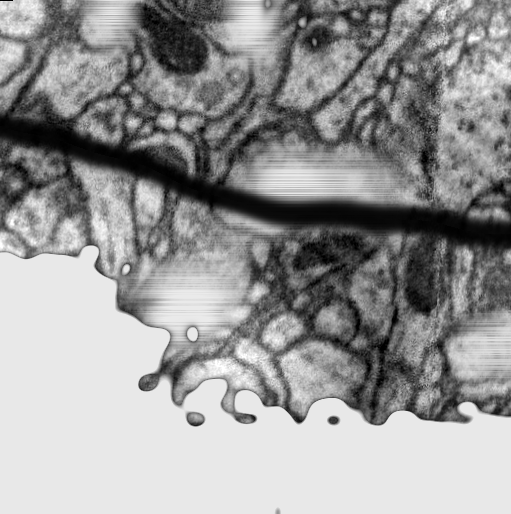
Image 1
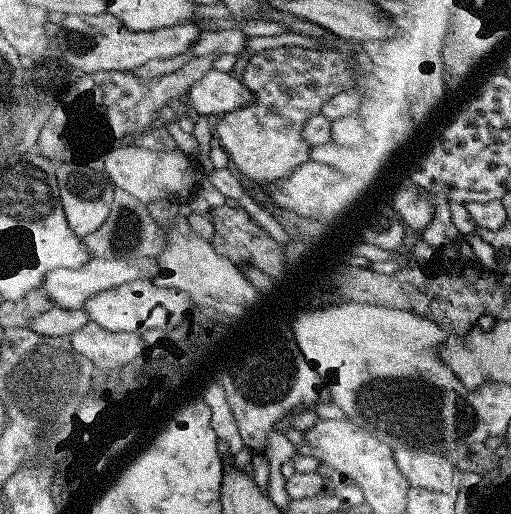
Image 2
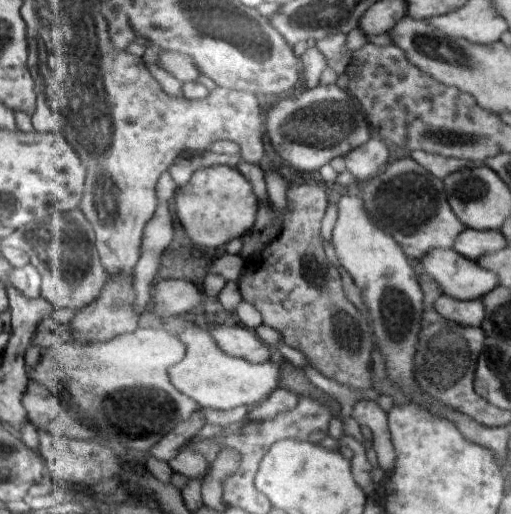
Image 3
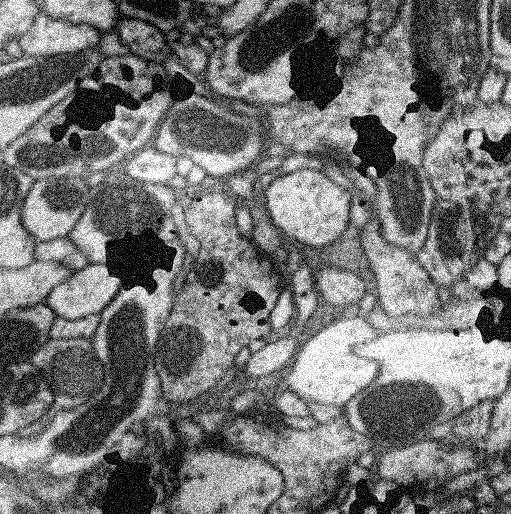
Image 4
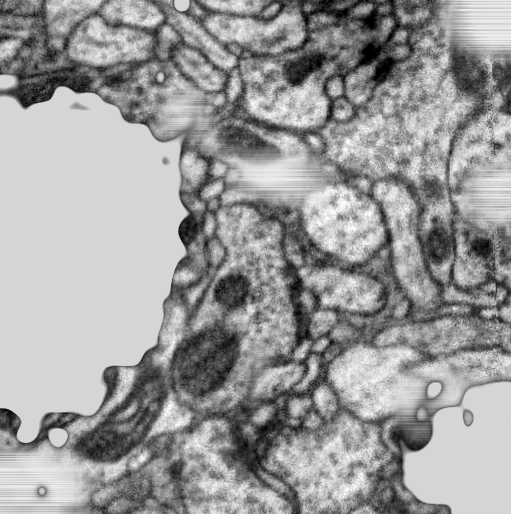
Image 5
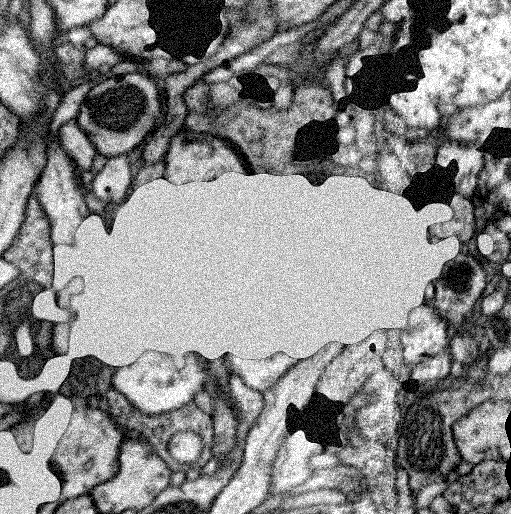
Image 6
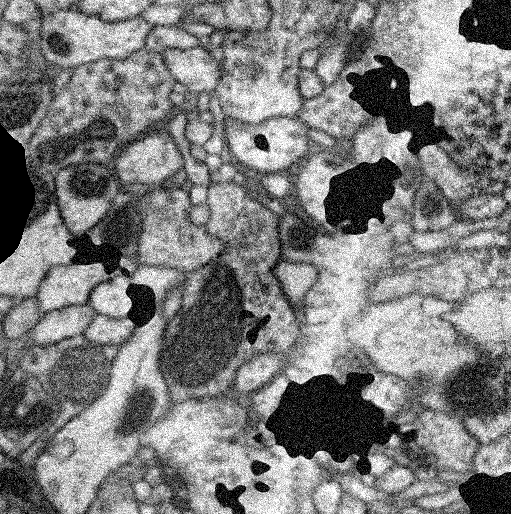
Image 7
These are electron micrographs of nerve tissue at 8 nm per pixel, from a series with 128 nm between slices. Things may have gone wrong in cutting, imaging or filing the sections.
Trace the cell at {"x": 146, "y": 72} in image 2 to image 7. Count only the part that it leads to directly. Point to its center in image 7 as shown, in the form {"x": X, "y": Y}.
{"x": 163, "y": 38}

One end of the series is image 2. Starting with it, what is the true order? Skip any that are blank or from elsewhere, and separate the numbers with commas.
2, 7, 5, 4, 3, 1, 6

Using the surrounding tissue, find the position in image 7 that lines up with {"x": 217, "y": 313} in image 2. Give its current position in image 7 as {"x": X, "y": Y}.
{"x": 218, "y": 277}

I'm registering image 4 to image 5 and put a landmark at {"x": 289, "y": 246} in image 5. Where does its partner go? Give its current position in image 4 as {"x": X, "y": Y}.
{"x": 261, "y": 231}

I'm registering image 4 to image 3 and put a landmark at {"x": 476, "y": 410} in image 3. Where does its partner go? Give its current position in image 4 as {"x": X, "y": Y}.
{"x": 57, "y": 427}

